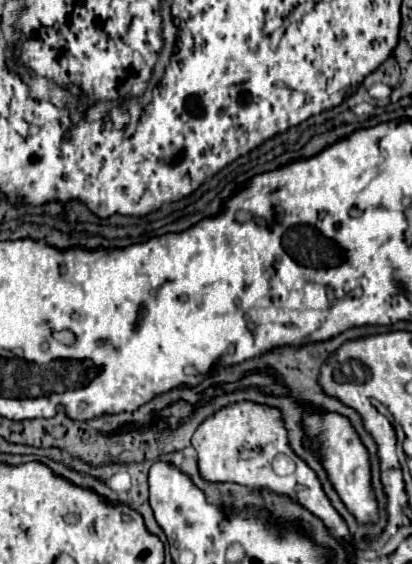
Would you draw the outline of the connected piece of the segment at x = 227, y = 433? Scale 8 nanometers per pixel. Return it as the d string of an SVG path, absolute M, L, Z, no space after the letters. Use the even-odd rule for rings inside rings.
M237 402L237 404L231 404L231 406L225 406L225 408L223 408L223 410L221 410L221 412L217 412L217 414L215 414L215 416L211 416L211 418L207 418L207 420L205 420L205 422L203 422L203 424L201 424L201 426L199 426L199 428L197 428L197 430L195 430L195 433L193 434L193 438L191 438L191 444L193 444L193 448L195 448L195 450L197 450L197 466L199 466L199 474L201 474L201 476L203 476L203 480L207 480L207 482L217 482L217 484L219 484L219 482L235 482L235 484L241 484L241 486L247 486L247 488L253 488L253 490L267 490L267 488L269 488L269 490L271 490L271 492L275 492L275 494L279 494L279 496L289 496L289 498L295 498L295 500L297 500L297 502L299 502L299 504L301 504L301 506L303 506L303 508L307 508L307 510L309 510L309 512L311 512L311 514L315 514L315 516L317 516L317 518L321 518L321 520L323 520L323 522L325 522L325 526L327 526L327 528L329 528L329 534L331 534L333 536L344 536L346 538L347 538L347 536L350 536L350 532L349 532L349 529L347 527L346 522L343 522L343 520L341 520L341 518L339 518L339 514L337 514L337 512L335 512L335 510L333 510L333 506L331 506L331 504L329 504L329 500L327 500L327 496L325 496L325 494L323 494L323 490L321 490L321 484L319 484L319 480L317 480L317 476L315 476L315 472L313 472L313 470L311 470L311 468L309 468L309 466L307 466L307 464L305 464L305 462L303 462L303 460L299 460L299 458L297 458L297 456L295 456L295 454L293 454L293 452L291 452L291 448L289 448L289 442L287 442L287 430L285 430L285 426L283 426L283 422L281 422L281 414L279 414L279 412L277 412L277 410L275 410L275 408L267 408L267 406L259 406L259 404L251 404L251 402ZM277 454L289 454L289 456L291 456L291 458L297 458L297 460L295 460L295 464L296 464L295 472L293 472L293 474L291 474L291 476L279 476L272 469L273 468L272 462L273 462L273 460L275 460L275 456L277 456Z

